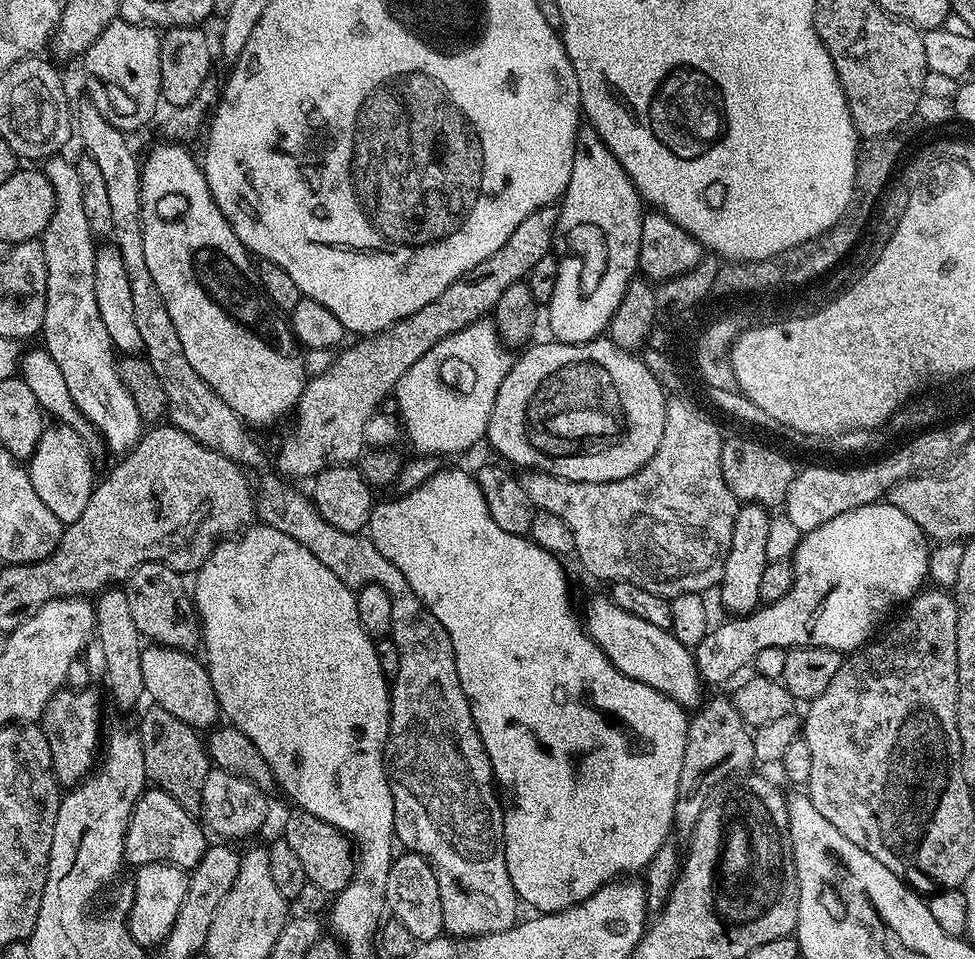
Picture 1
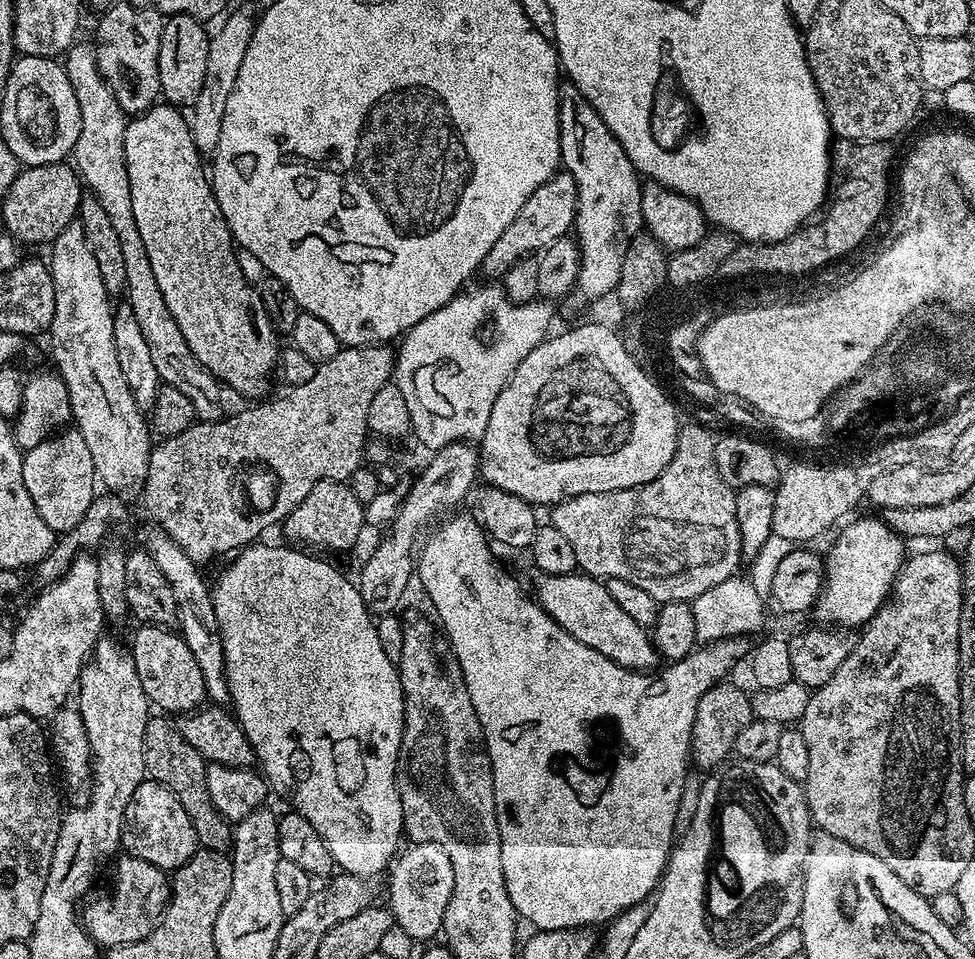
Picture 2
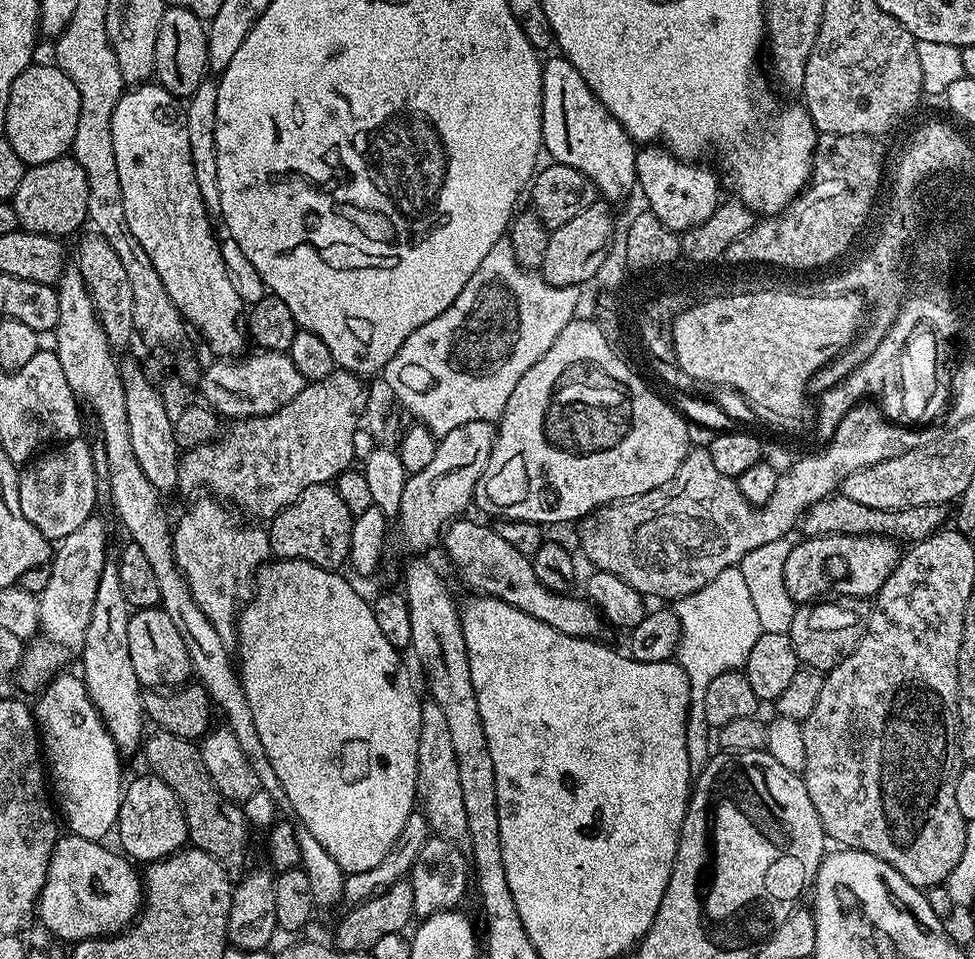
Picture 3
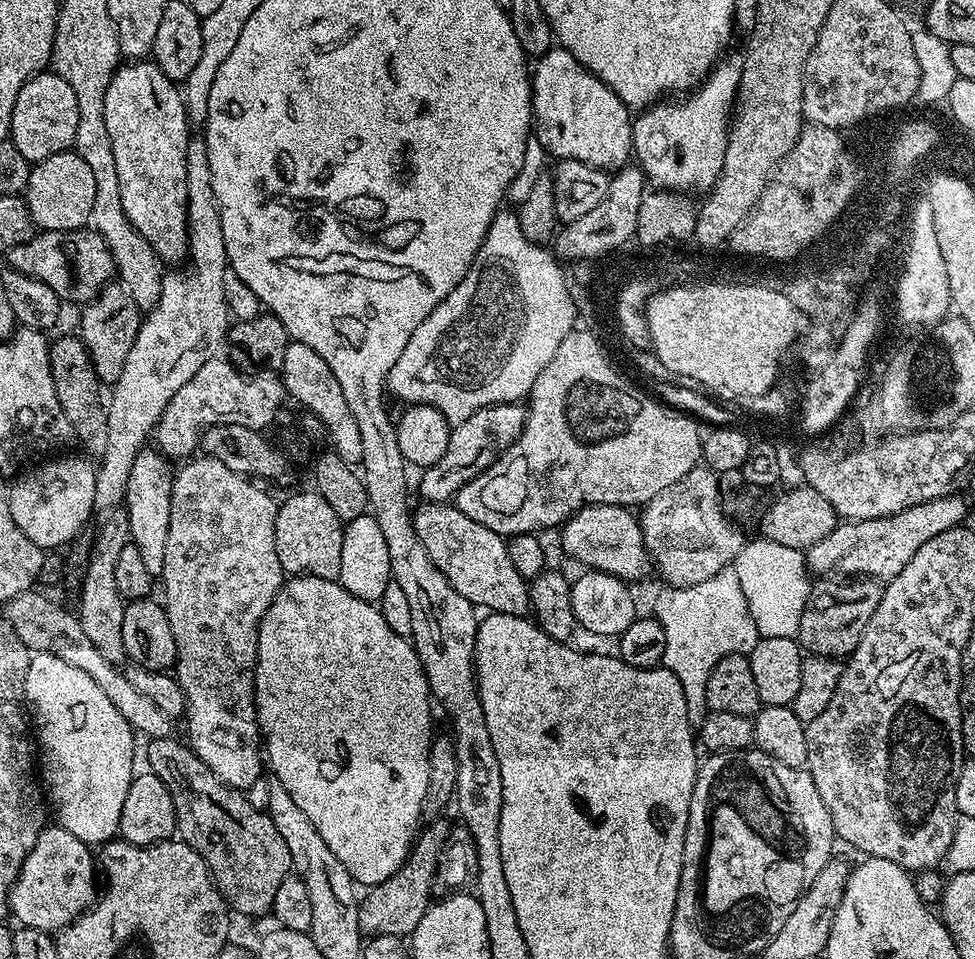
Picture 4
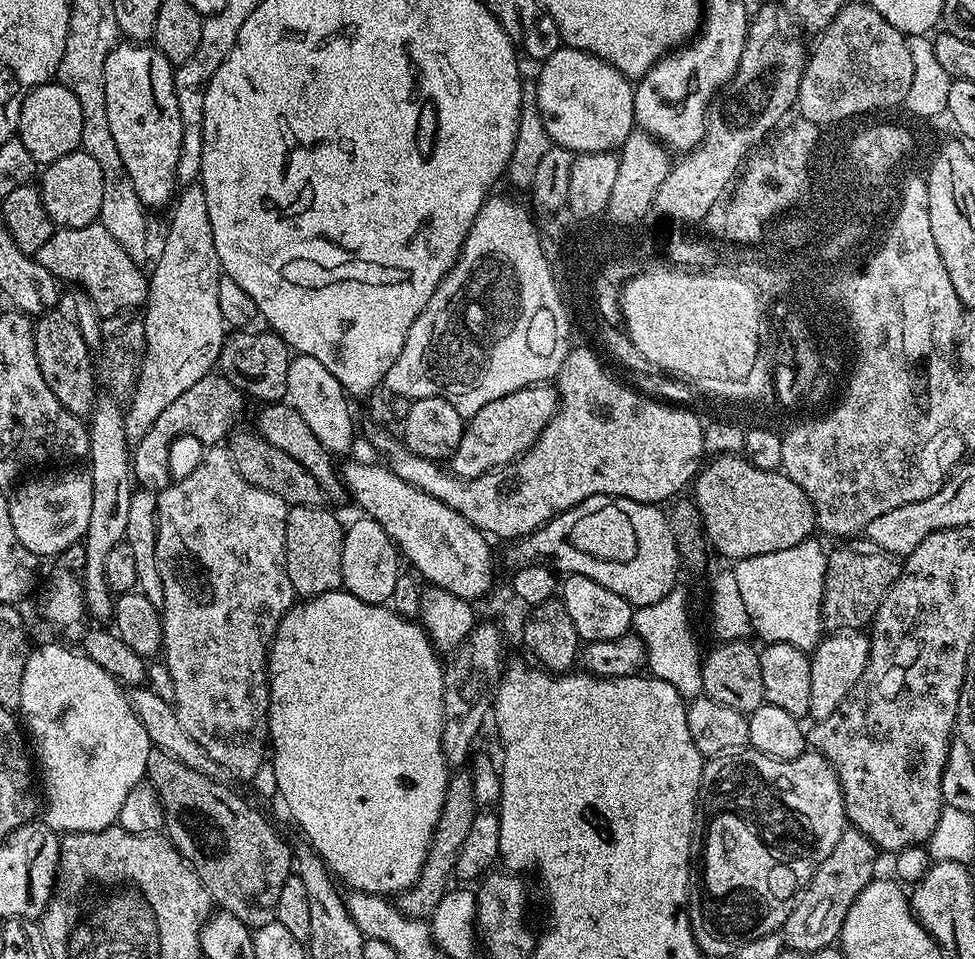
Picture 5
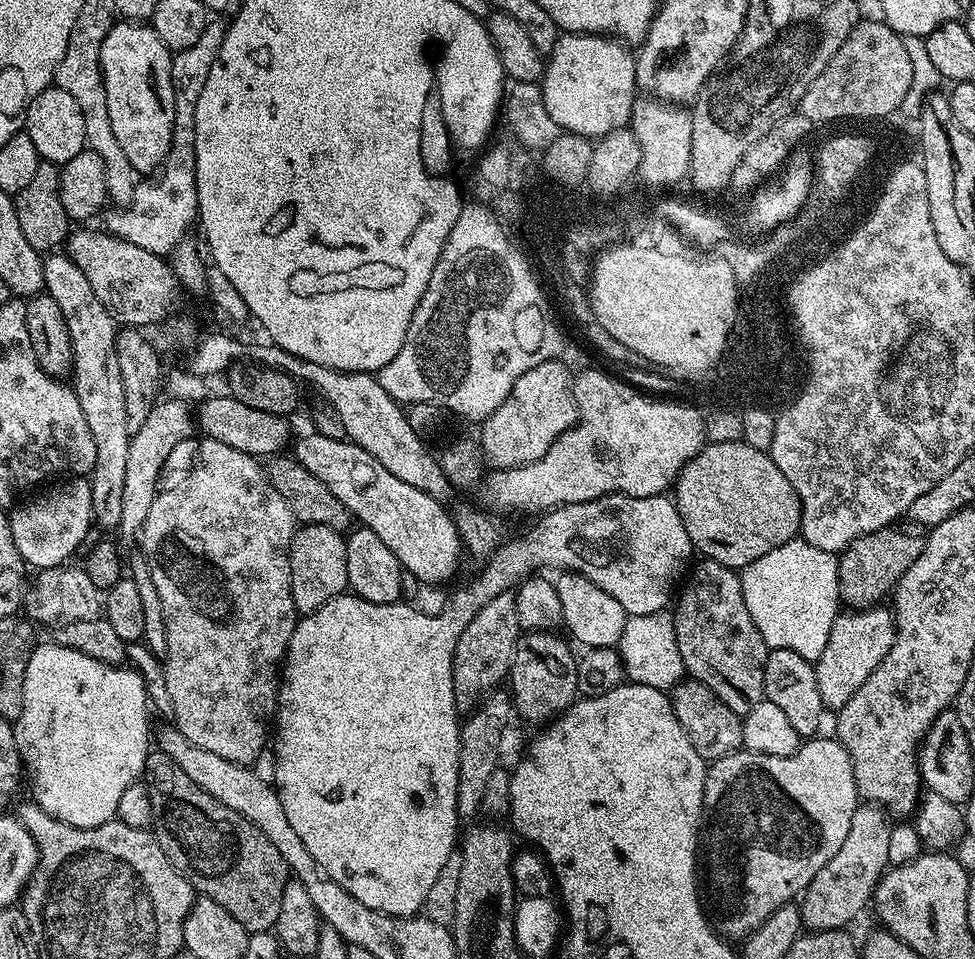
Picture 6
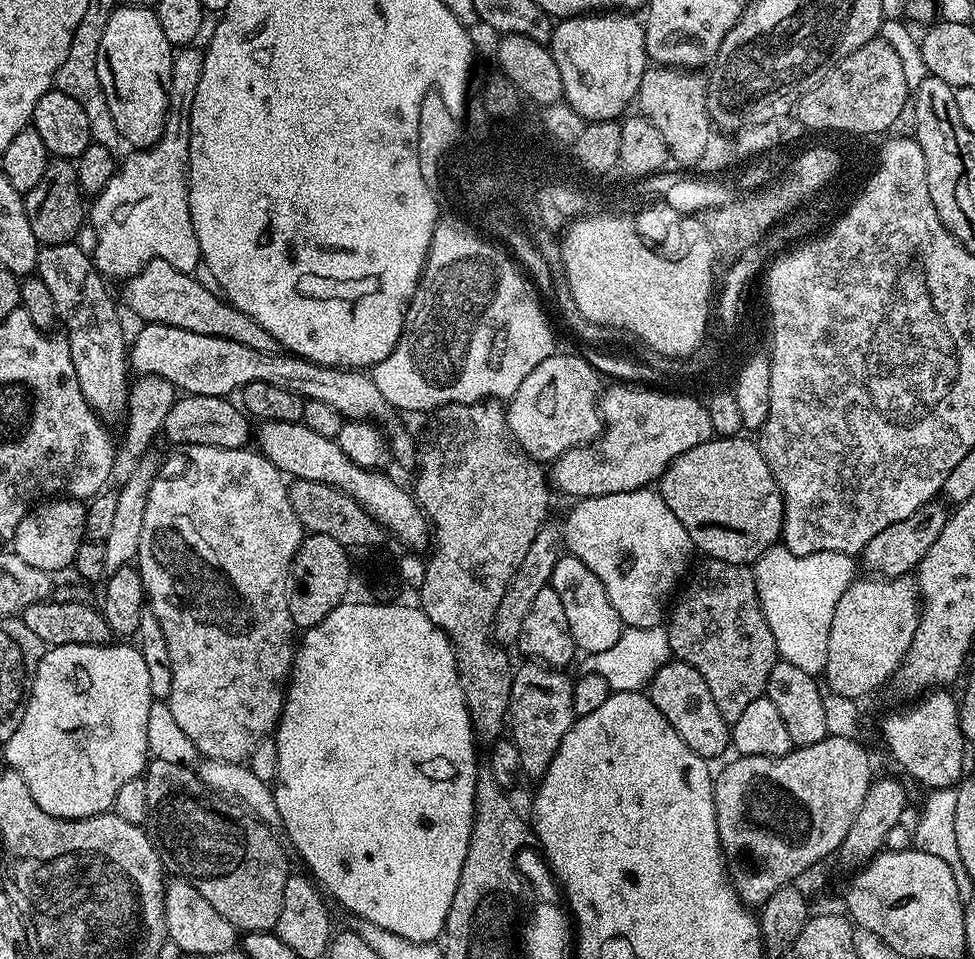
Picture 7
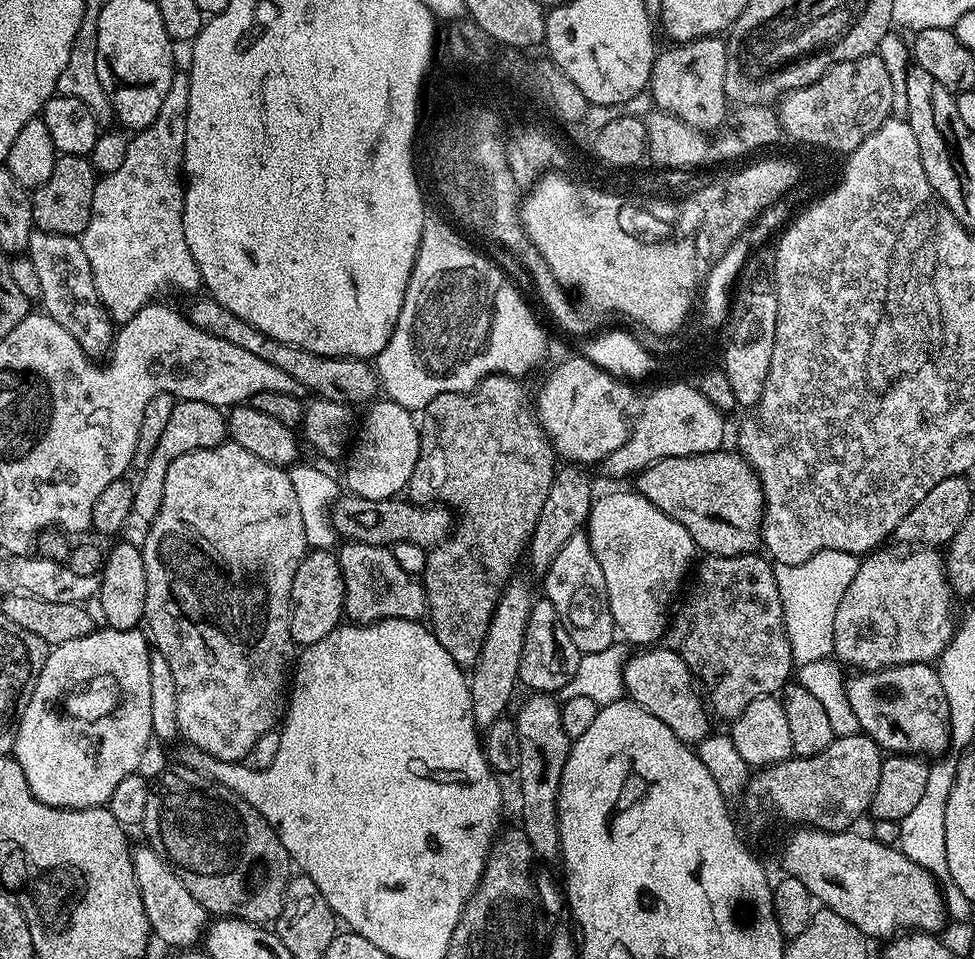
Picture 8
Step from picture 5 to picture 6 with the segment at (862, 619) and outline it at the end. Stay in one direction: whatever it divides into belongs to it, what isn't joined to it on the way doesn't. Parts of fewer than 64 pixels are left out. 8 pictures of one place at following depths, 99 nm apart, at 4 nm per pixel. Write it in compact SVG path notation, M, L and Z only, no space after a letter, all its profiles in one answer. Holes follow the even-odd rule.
M889 526L882 530L874 530L870 534L862 534L862 538L854 538L847 544L843 552L838 556L838 586L840 587L840 599L849 609L859 610L879 605L880 600L889 595L895 589L896 584L914 566L914 558L922 554L923 539L912 532L903 532L900 526Z

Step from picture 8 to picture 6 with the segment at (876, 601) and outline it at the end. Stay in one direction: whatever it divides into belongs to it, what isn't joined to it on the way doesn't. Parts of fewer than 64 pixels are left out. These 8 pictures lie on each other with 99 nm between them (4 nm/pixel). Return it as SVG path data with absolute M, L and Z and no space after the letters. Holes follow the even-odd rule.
M884 606L859 610L844 610L830 626L830 638L826 638L826 650L814 661L818 678L818 694L822 694L825 709L839 710L854 698L858 686L874 674L874 670L886 658L896 637L896 618Z

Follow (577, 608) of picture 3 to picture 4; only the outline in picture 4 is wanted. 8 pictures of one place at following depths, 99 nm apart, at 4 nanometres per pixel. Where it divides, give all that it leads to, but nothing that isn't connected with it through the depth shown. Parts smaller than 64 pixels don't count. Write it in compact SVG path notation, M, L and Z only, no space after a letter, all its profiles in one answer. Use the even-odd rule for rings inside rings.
M451 503L421 505L412 513L412 525L418 538L422 538L422 546L426 546L426 554L430 554L430 562L446 574L446 582L477 609L528 616L532 606L528 597L529 581L514 570L505 537L482 526L482 522L474 522L474 518L466 518Z

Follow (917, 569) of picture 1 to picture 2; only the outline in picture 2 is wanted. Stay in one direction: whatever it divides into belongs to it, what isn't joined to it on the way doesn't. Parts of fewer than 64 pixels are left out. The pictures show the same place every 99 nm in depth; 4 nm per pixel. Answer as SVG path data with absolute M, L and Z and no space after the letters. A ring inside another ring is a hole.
M883 519L856 520L839 529L840 537L832 544L824 560L824 587L816 599L814 613L821 625L841 630L856 630L874 618L888 598L906 559L905 541Z

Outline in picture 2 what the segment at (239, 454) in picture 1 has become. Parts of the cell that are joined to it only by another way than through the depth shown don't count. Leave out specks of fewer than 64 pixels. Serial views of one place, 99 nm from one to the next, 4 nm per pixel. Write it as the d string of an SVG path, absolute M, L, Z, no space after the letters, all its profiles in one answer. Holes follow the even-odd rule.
M91 43L73 44L63 57L62 65L69 76L70 85L74 88L74 95L78 98L82 118L74 151L74 167L81 181L90 189L93 198L98 200L99 205L110 216L110 221L118 234L122 258L126 265L124 286L126 302L130 310L134 310L134 319L137 320L142 335L150 346L154 370L158 370L163 383L182 390L182 394L190 398L190 406L194 406L200 420L219 420L222 416L221 385L215 376L210 375L200 365L198 358L194 358L190 346L186 346L186 338L182 338L182 330L178 330L178 322L174 322L174 314L170 314L170 306L166 306L166 298L162 298L162 290L158 290L154 269L150 266L150 258L146 255L146 248L138 233L131 205L130 178L126 171L125 126L128 121L126 113L118 106L110 86L106 86L98 70L95 47Z

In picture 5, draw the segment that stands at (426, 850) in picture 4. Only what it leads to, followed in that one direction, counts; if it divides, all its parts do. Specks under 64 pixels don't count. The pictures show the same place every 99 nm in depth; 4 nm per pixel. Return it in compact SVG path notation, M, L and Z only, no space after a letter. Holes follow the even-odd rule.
M453 771L448 778L446 798L442 802L442 814L438 818L438 826L434 826L432 841L424 859L424 868L420 871L419 878L407 890L395 897L394 904L402 914L412 916L416 920L427 921L443 896L450 891L448 879L453 879L460 847L470 830L470 822L474 822L477 811L471 771Z

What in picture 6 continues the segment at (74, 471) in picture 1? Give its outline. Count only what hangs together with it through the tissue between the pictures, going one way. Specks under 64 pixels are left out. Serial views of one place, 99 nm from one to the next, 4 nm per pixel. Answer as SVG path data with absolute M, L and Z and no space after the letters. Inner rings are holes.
M64 478L61 484L48 488L45 492L37 494L33 500L28 500L24 505L11 509L8 521L10 534L14 534L14 546L18 546L18 554L25 565L29 564L33 570L63 565L69 558L77 555L77 548L86 537L86 532L93 528L92 518L92 482L88 478Z

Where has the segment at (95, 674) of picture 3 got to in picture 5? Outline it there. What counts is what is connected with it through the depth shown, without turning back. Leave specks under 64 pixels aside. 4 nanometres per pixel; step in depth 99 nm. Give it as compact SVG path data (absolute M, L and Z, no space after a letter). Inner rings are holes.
M101 407L91 417L88 434L89 450L86 460L92 463L92 468L87 469L87 474L92 480L92 497L90 526L86 526L86 534L82 541L86 550L86 566L82 571L82 581L87 615L96 619L93 621L108 622L112 618L114 593L108 589L106 582L106 557L110 555L110 550L114 550L114 546L124 543L130 498L134 491L134 477L124 418L119 411Z

